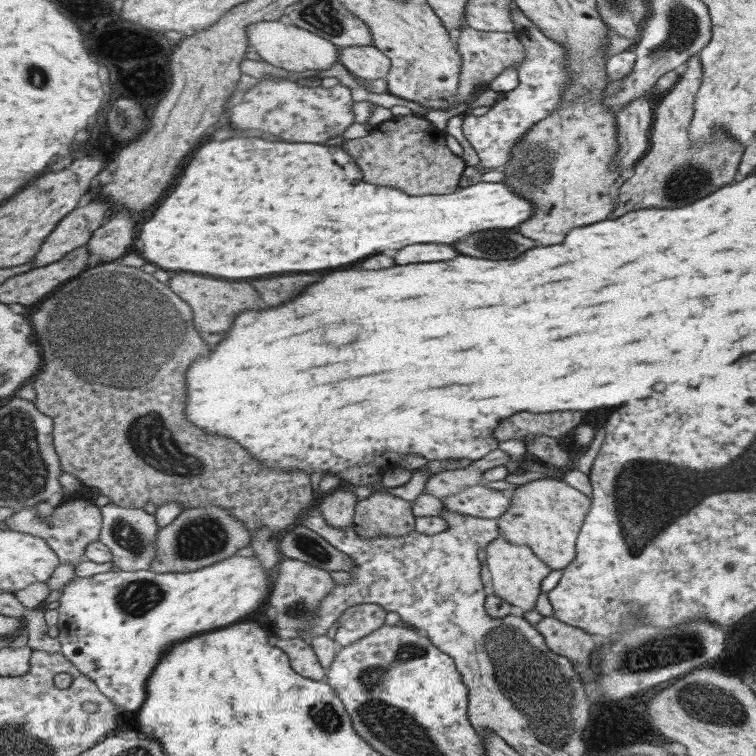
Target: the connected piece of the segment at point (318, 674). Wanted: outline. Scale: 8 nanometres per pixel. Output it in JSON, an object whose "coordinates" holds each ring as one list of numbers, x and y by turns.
{"coordinates":[[299,636,292,639,279,638,276,646,287,652,293,668,299,674,302,674,305,678,311,678,311,680,326,680,327,670,320,663,310,640,302,639]]}

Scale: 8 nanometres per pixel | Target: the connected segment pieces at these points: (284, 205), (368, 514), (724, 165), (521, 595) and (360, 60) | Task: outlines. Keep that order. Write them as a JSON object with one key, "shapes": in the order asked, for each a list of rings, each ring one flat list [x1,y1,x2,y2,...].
{"shapes":[[[233,138,227,142,209,142,205,144,189,162,183,176,177,180,177,186,171,190,169,198,161,202,149,222,141,228,143,240,143,256,149,262,155,262,167,270,181,270,181,272,195,272,195,274,211,274,221,278,259,278,267,274,283,274,283,272,311,272,311,270,325,270,325,268,339,268,345,264,353,264,357,260,381,254,385,250,401,250,409,244,442,244,453,245,469,234,485,230,513,229,527,222,535,214,535,205,531,199,517,193,507,183,483,182,473,183,461,188,455,194,428,194,413,196,405,191,388,186,369,186,363,178,363,171,357,166,355,159,341,146,321,144,291,144,291,142,267,142,261,138]],[[374,492,357,503,355,529,361,537,397,537,415,531,413,502,389,492]],[[689,56,683,64,680,76,653,110,654,120,649,130,649,146,645,154,623,177,623,191,618,193,613,218,631,212,629,200,639,202,643,209,679,208,733,182,744,145,735,142,725,132,715,132,705,144,691,146,689,142,688,124,692,118,692,102,701,77,700,59]],[[499,536,491,541,485,551,494,594,511,603,516,612,526,613,535,609,537,598,544,591,544,580,553,572,553,568,541,560,529,545,515,545,505,537]],[[350,46,340,48,340,63,356,78,385,79,392,69,392,60,380,47]]]}

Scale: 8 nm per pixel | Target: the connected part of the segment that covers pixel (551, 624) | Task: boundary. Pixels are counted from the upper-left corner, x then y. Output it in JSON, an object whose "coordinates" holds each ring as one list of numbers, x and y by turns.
{"coordinates":[[554,615,543,617,534,626,541,631,541,634,544,634,551,650,571,658,577,664,577,670,581,674,591,672,589,669,589,654,595,648,587,631,561,622]]}

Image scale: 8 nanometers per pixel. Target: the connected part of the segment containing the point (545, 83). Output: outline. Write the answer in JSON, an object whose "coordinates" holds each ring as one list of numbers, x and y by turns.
{"coordinates":[[539,28,520,31,519,40,527,50,527,58,517,69,517,88,500,93,496,103,484,115,473,118,471,114,465,113,462,116,464,137,479,156,479,164,475,166,477,170,505,166,515,154,511,150,527,136,533,126,550,118,560,109,565,88,571,86,571,73,567,69,567,47,545,35]]}

